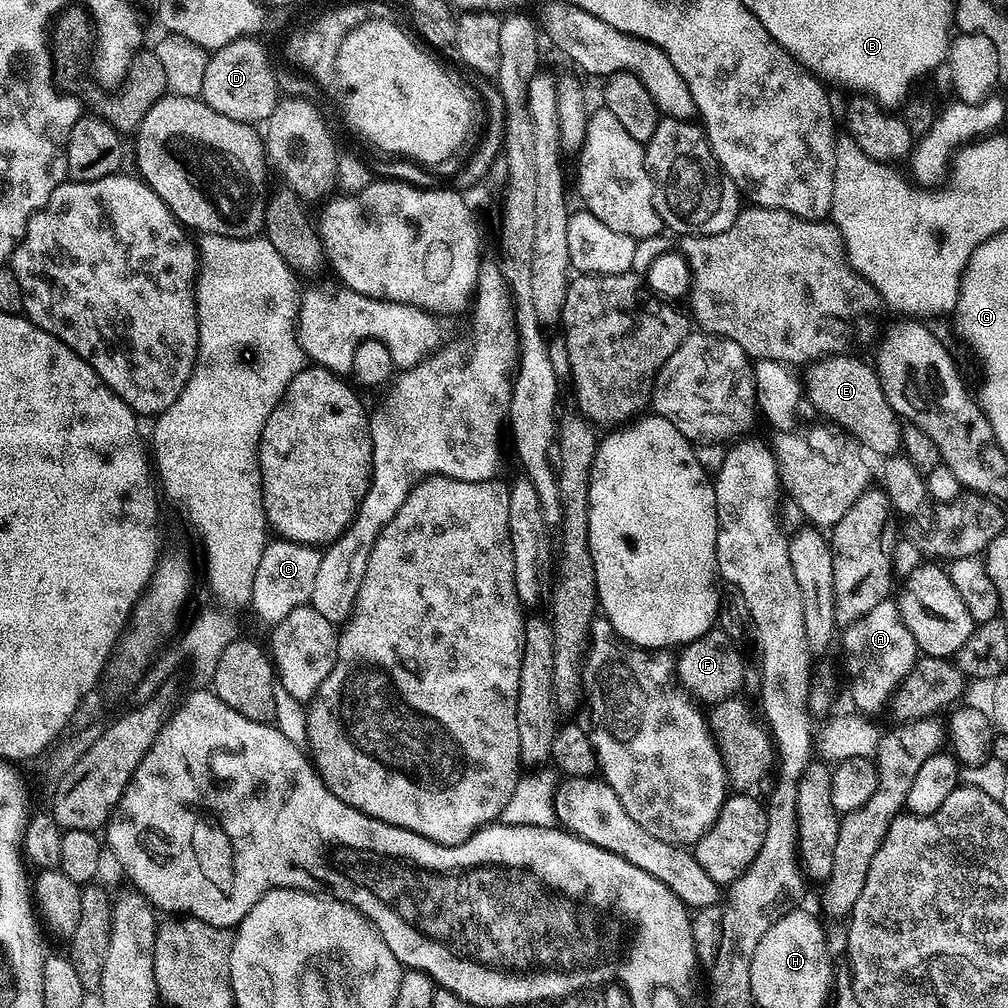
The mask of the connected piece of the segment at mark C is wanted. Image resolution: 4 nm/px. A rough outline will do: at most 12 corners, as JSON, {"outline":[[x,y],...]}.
{"outline":[[271,539],[250,606],[270,626],[305,607],[321,551]]}

